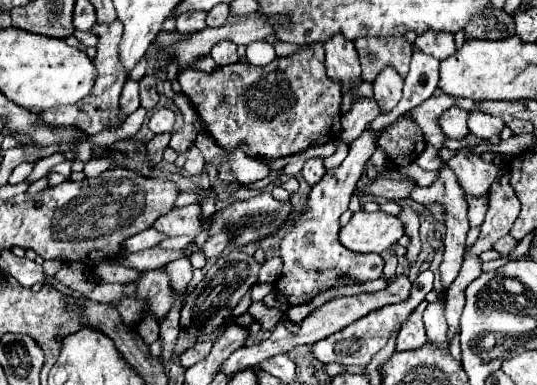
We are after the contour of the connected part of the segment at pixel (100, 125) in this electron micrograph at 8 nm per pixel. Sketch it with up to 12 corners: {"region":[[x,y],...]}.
{"region":[[121,20],[95,24],[95,86],[73,106],[43,110],[49,126],[87,134],[117,120],[123,64]]}

